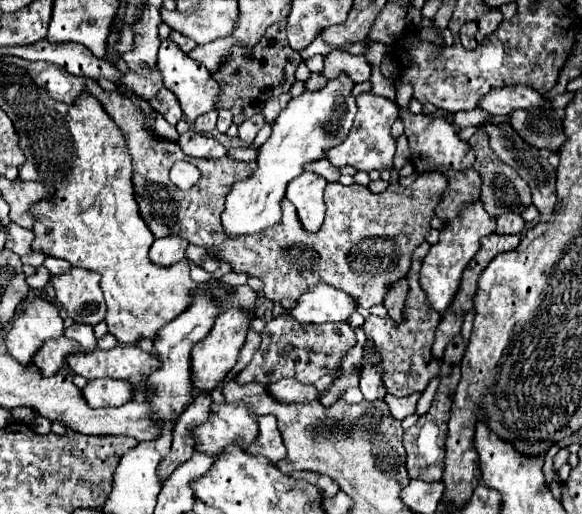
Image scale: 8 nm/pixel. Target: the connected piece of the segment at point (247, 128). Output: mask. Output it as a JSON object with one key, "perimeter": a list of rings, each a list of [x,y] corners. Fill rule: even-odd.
{"perimeter":[[[258,113],[258,115],[254,115],[252,119],[248,119],[248,121],[244,121],[240,127],[238,127],[238,137],[246,143],[246,145],[252,145],[252,141],[254,141],[254,137],[256,137],[256,133],[264,127],[264,115],[262,113]]]}

